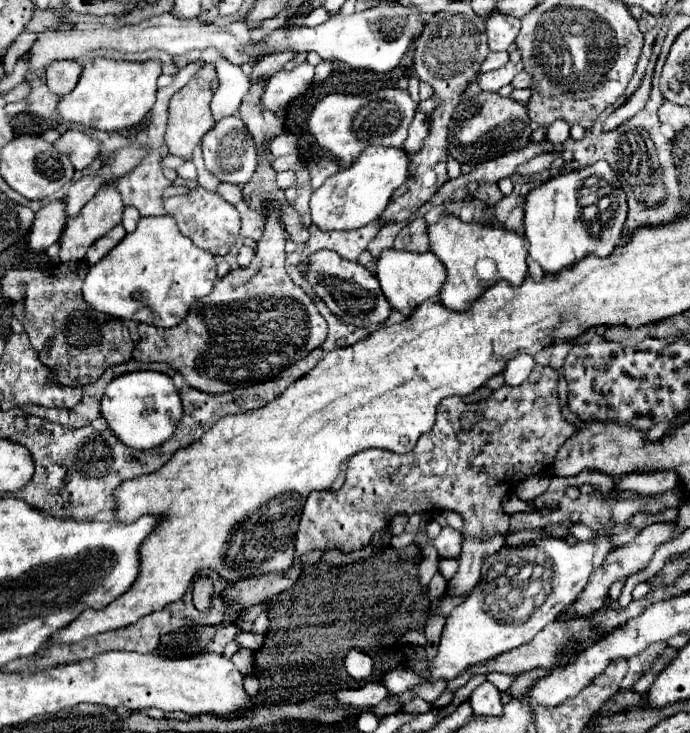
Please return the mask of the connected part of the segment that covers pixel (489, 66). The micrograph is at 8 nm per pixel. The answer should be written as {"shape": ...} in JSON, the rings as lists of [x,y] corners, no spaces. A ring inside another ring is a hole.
{"shape":[[[488,52],[488,56],[486,56],[486,60],[484,60],[484,64],[482,64],[482,68],[480,68],[480,72],[476,74],[476,78],[472,78],[472,82],[474,80],[478,80],[478,76],[482,76],[482,74],[486,74],[488,70],[496,70],[496,68],[500,68],[500,66],[504,66],[508,62],[508,52]]]}

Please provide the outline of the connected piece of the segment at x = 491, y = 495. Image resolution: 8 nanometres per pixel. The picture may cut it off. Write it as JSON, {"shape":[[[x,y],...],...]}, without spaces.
{"shape":[[[536,366],[532,370],[532,374],[520,384],[520,386],[502,386],[498,390],[494,390],[490,394],[490,398],[482,400],[482,402],[464,402],[460,396],[450,396],[446,398],[440,406],[438,406],[438,414],[436,414],[436,422],[432,426],[430,432],[422,434],[418,438],[418,446],[408,452],[408,454],[394,454],[390,450],[376,450],[376,448],[370,448],[370,450],[362,450],[358,452],[356,456],[350,458],[348,462],[348,472],[346,472],[346,482],[344,486],[338,490],[338,492],[312,492],[304,504],[304,512],[302,512],[302,518],[300,518],[300,528],[298,528],[298,534],[296,534],[296,554],[302,556],[314,548],[344,548],[346,552],[352,552],[352,550],[360,550],[364,548],[366,544],[372,542],[374,534],[380,532],[380,530],[386,530],[390,520],[396,516],[396,514],[414,514],[416,510],[454,510],[454,512],[460,512],[462,518],[464,518],[464,530],[462,534],[464,536],[488,536],[488,534],[496,534],[496,532],[508,532],[508,524],[510,524],[510,516],[502,510],[502,498],[504,494],[508,492],[510,488],[510,482],[516,484],[520,480],[524,480],[528,474],[538,474],[538,472],[546,472],[550,466],[552,466],[552,460],[558,452],[558,448],[568,440],[568,436],[574,434],[574,426],[570,422],[566,422],[566,418],[562,416],[560,412],[560,400],[558,400],[558,372],[548,368],[548,366]]]}

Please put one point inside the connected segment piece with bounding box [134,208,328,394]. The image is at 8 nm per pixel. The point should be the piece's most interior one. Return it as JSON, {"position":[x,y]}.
{"position":[274,323]}

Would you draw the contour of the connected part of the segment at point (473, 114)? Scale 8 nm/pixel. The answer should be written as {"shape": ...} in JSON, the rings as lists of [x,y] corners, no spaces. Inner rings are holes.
{"shape":[[[482,92],[480,96],[472,98],[472,100],[464,100],[454,108],[450,128],[448,128],[448,152],[460,164],[480,164],[484,160],[492,160],[496,156],[502,156],[504,152],[524,148],[530,142],[530,134],[534,128],[536,128],[536,124],[532,124],[532,120],[528,118],[526,104],[520,104],[512,98],[502,98],[494,92]]]}

